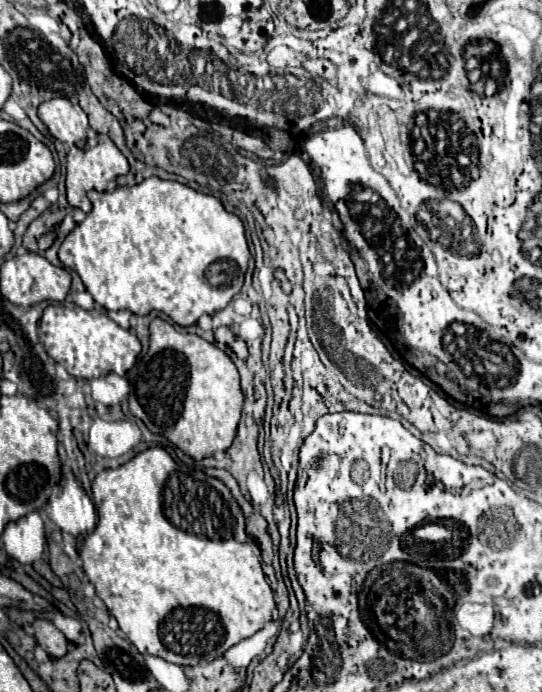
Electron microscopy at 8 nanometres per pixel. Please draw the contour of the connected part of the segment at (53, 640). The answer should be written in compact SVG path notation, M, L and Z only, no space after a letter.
M36 620L34 622L36 642L42 650L52 658L62 658L68 652L68 640L64 634L50 622L50 620Z

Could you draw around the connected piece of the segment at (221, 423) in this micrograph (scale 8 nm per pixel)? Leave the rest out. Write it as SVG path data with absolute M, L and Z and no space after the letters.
M166 320L150 322L150 350L130 370L130 410L154 434L162 434L194 460L228 450L240 422L244 394L234 362L214 344L178 332Z

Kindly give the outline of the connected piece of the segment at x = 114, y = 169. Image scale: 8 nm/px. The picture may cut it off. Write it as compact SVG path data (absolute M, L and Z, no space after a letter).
M98 138L98 144L94 148L78 150L76 146L68 152L68 166L66 166L66 198L74 208L80 208L82 212L90 212L90 200L86 196L88 190L106 190L106 184L122 174L128 174L130 166L124 154L114 146L114 142L106 138Z

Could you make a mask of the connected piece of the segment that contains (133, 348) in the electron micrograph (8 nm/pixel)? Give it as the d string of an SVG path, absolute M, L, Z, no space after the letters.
M50 304L40 320L40 342L44 342L46 352L66 366L68 374L74 378L94 380L106 376L108 372L116 372L124 376L140 354L140 340L132 330L124 330L116 322L108 318L106 310L82 310L82 308L66 308L64 304Z

